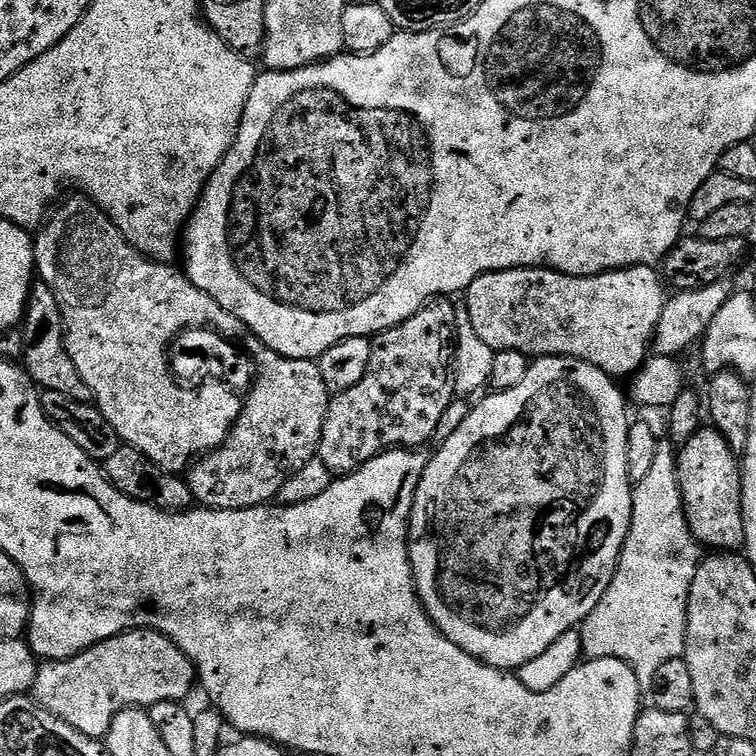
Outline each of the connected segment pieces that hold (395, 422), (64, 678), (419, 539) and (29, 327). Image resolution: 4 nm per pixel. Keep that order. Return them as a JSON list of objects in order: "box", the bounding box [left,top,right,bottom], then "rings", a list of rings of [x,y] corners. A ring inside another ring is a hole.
[{"box":[318,298,457,477],"rings":[[[448,298],[433,299],[406,318],[406,322],[371,337],[372,353],[366,378],[362,378],[358,386],[350,386],[350,390],[335,393],[328,401],[318,460],[324,463],[326,471],[333,472],[333,477],[349,476],[366,462],[392,448],[423,449],[424,443],[439,433],[442,414],[446,414],[446,406],[450,406],[454,399],[452,366],[454,345],[457,343],[457,305],[452,302]]]},{"box":[31,628,198,741],"rings":[[[131,628],[129,632],[118,634],[114,638],[106,638],[90,650],[65,660],[46,660],[37,667],[36,677],[32,683],[31,695],[36,703],[43,706],[47,712],[54,714],[62,722],[74,726],[82,734],[103,741],[110,730],[114,718],[127,708],[153,708],[158,702],[187,701],[192,687],[198,684],[196,668],[182,654],[182,650],[169,636],[156,632],[152,628]]]},{"box":[408,356,634,670],"rings":[[[542,356],[533,359],[530,370],[526,370],[526,378],[522,378],[522,382],[518,382],[518,386],[514,386],[514,390],[492,392],[477,408],[475,405],[469,411],[466,422],[462,422],[462,426],[458,426],[458,430],[454,430],[454,434],[450,434],[450,438],[446,438],[439,445],[441,448],[437,450],[436,456],[434,452],[434,455],[429,459],[426,470],[418,482],[414,506],[408,519],[408,553],[410,554],[410,566],[416,583],[416,593],[420,595],[420,600],[428,611],[428,617],[436,623],[438,630],[442,630],[442,634],[446,634],[446,638],[450,638],[450,642],[454,642],[454,646],[466,650],[466,654],[470,654],[475,660],[480,660],[483,664],[489,664],[491,668],[518,670],[522,666],[526,666],[526,662],[534,662],[534,658],[538,658],[538,654],[546,654],[546,650],[550,650],[550,646],[554,646],[554,642],[558,642],[558,638],[562,638],[562,634],[583,625],[584,619],[592,613],[594,606],[598,606],[598,598],[602,598],[602,594],[606,594],[606,586],[610,586],[612,576],[616,573],[616,563],[620,561],[620,551],[624,549],[624,539],[632,521],[632,490],[634,487],[632,481],[628,479],[628,471],[626,470],[626,438],[628,437],[630,423],[629,405],[626,403],[625,393],[623,396],[616,384],[619,383],[607,372],[598,370],[598,366],[594,366],[585,360],[575,360],[569,356]]]},{"box":[22,282,92,402],"rings":[[[42,282],[33,283],[32,292],[28,296],[28,310],[22,321],[24,333],[24,358],[22,367],[28,373],[36,387],[49,392],[58,390],[58,394],[66,394],[66,398],[74,398],[78,402],[92,400],[92,391],[86,382],[82,382],[82,374],[78,374],[78,366],[68,353],[64,341],[64,313],[58,306],[58,298],[54,298],[54,290]]]}]

